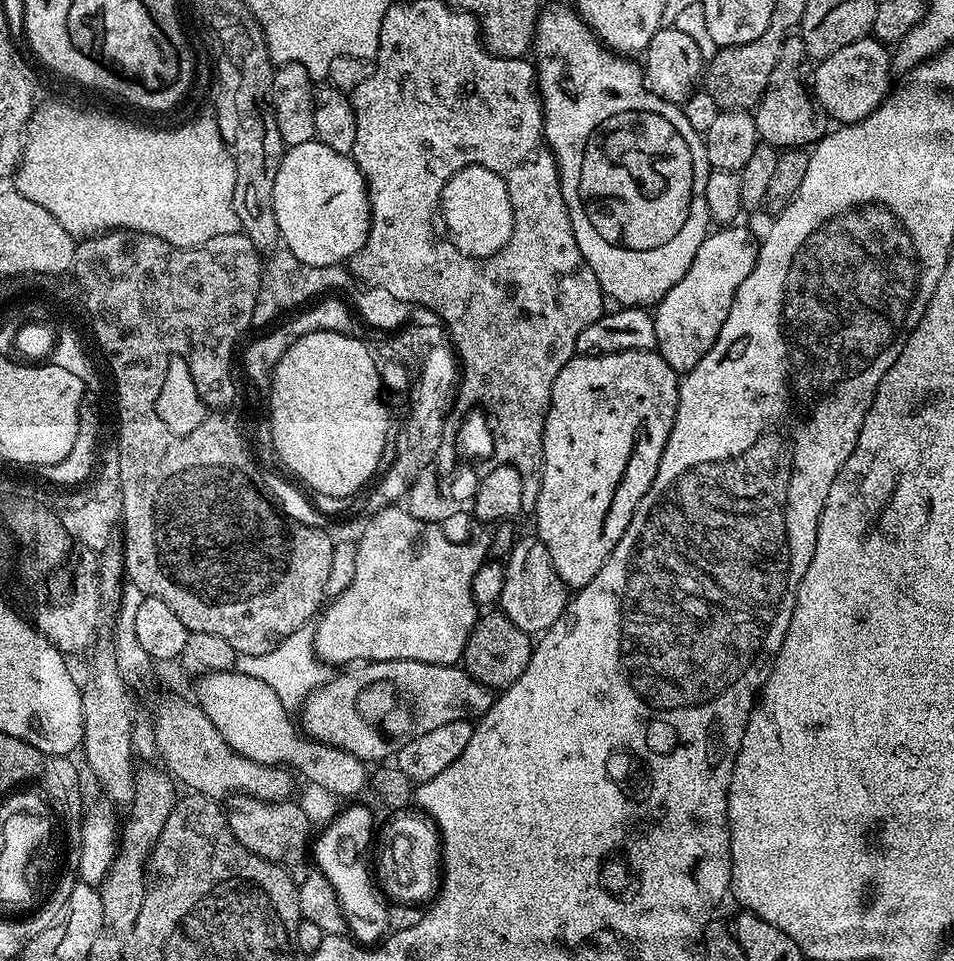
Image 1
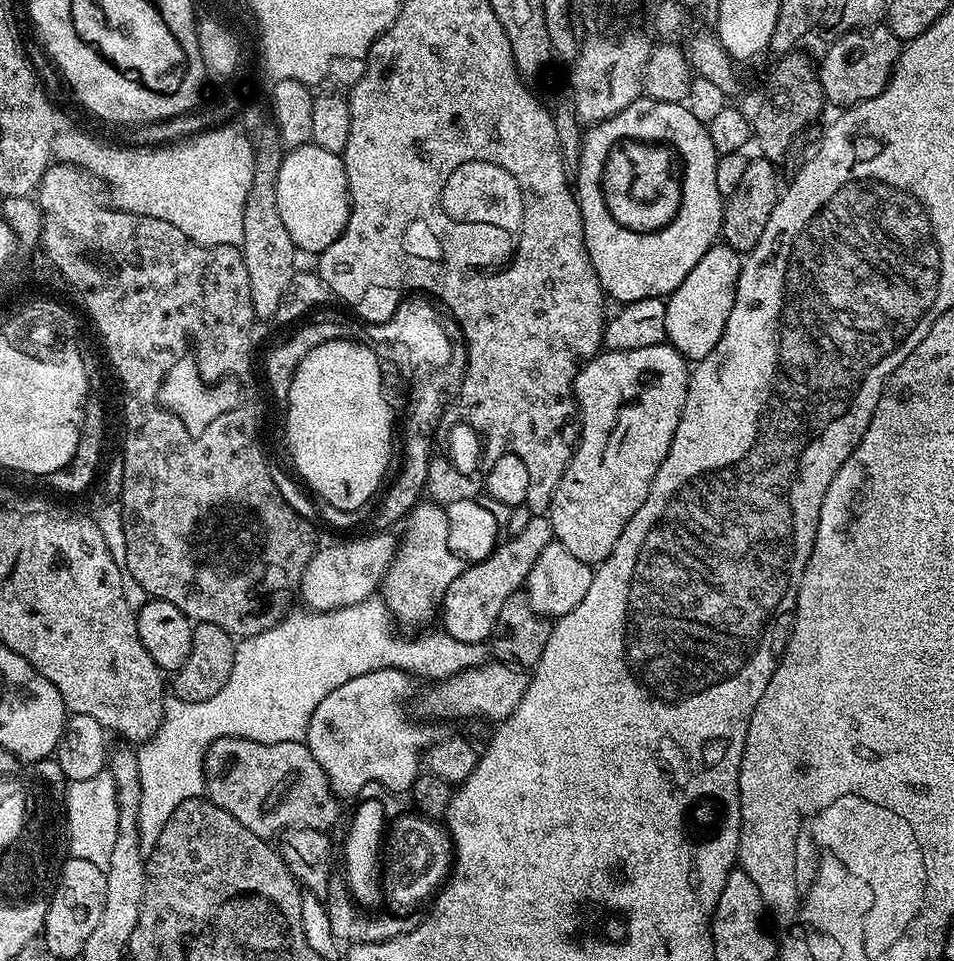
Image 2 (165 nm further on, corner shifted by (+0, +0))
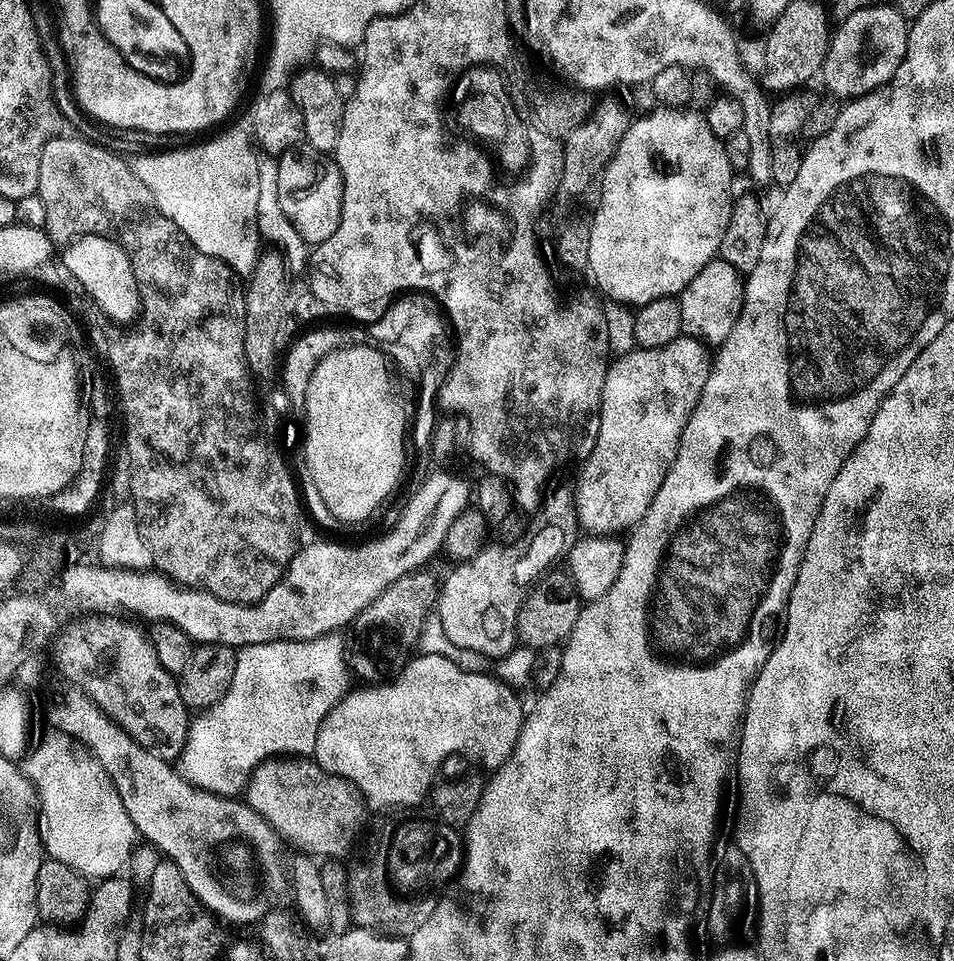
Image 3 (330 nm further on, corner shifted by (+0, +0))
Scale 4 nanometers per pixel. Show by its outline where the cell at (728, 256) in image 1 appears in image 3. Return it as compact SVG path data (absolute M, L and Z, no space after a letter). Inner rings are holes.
M721 258L702 266L702 270L690 278L678 297L682 310L683 335L692 336L706 346L724 344L726 338L730 338L730 330L734 330L734 322L738 322L738 314L742 310L744 281L745 277Z

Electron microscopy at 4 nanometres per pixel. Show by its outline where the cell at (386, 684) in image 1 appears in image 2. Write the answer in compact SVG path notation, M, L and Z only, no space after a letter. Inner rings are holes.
M493 661L477 668L468 668L458 675L433 683L422 698L423 708L440 718L494 718L505 720L517 708L528 689L529 673L515 665Z

